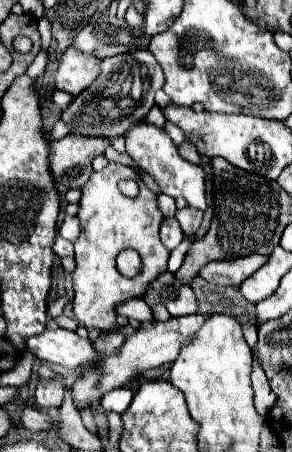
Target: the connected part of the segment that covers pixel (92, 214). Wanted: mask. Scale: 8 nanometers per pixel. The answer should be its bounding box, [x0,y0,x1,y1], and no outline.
[71,163,167,331]

